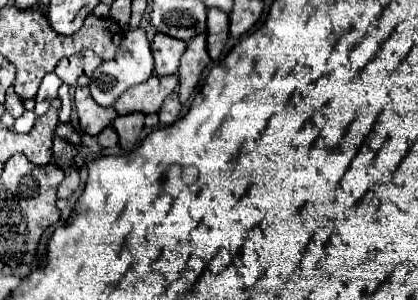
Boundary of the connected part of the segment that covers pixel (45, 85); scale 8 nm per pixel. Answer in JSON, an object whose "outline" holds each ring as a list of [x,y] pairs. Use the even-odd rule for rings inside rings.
{"outline":[[[55,72],[45,74],[45,78],[43,78],[41,86],[39,86],[37,98],[35,98],[35,102],[37,102],[37,104],[35,104],[35,114],[37,114],[37,116],[41,116],[41,114],[47,112],[49,104],[57,98],[57,90],[59,90],[61,84],[63,84],[63,82],[61,82],[61,78],[59,78]]]}

